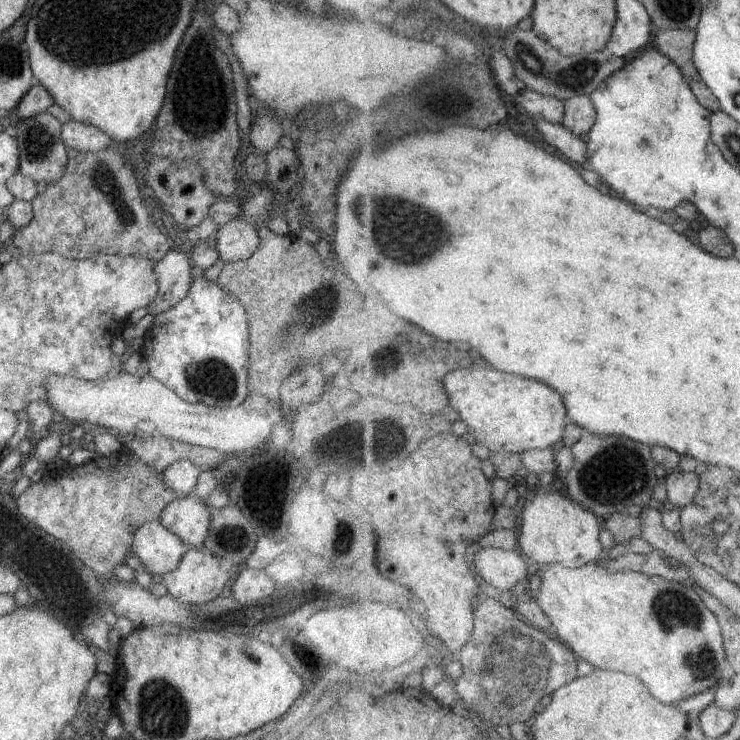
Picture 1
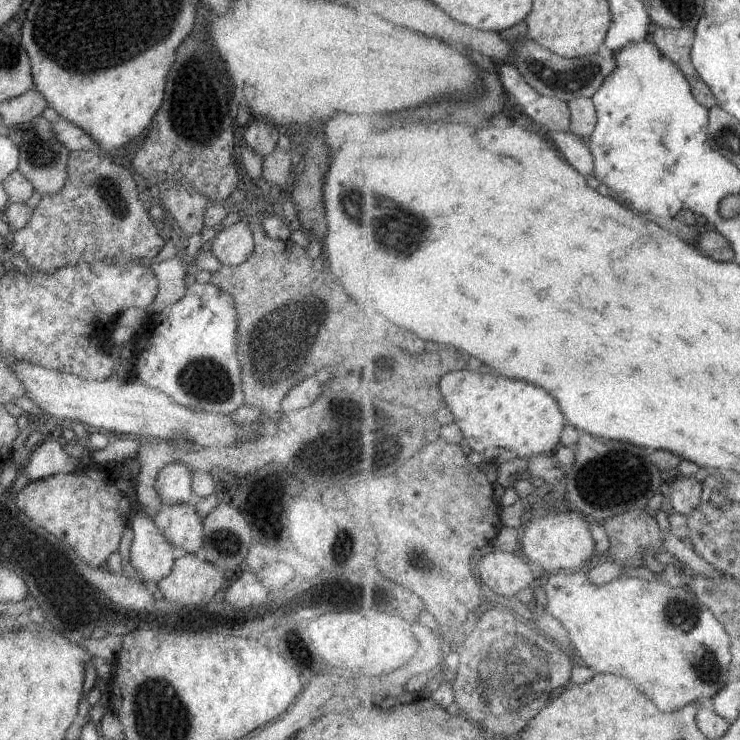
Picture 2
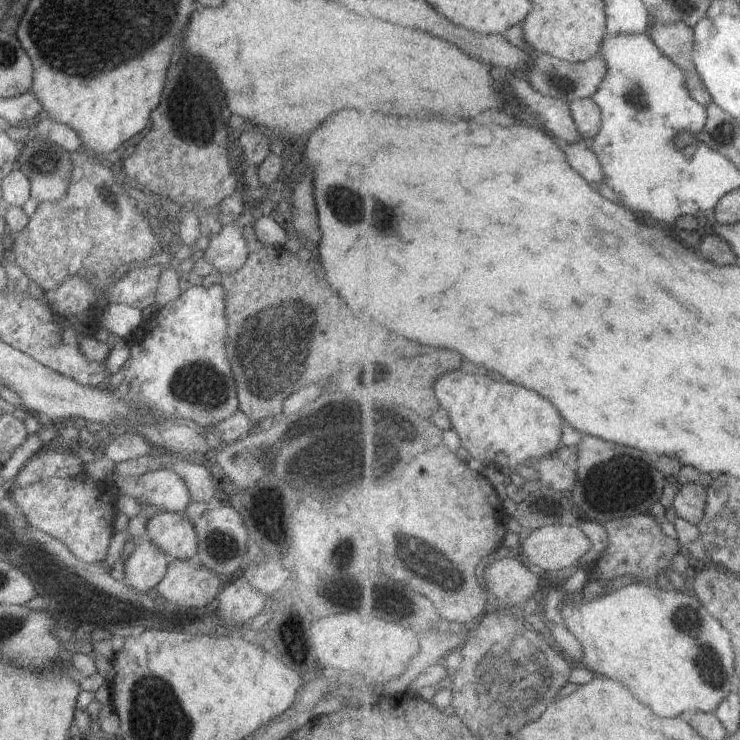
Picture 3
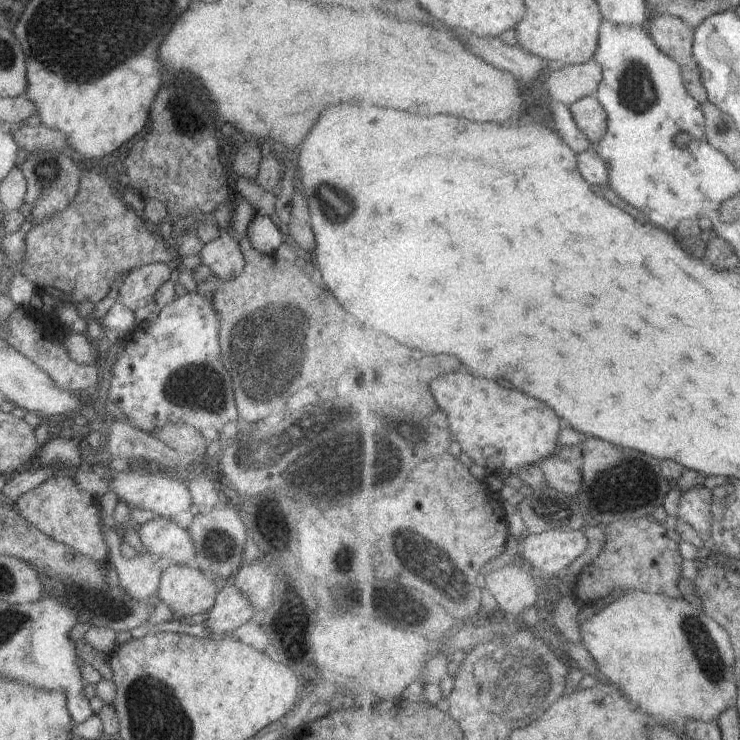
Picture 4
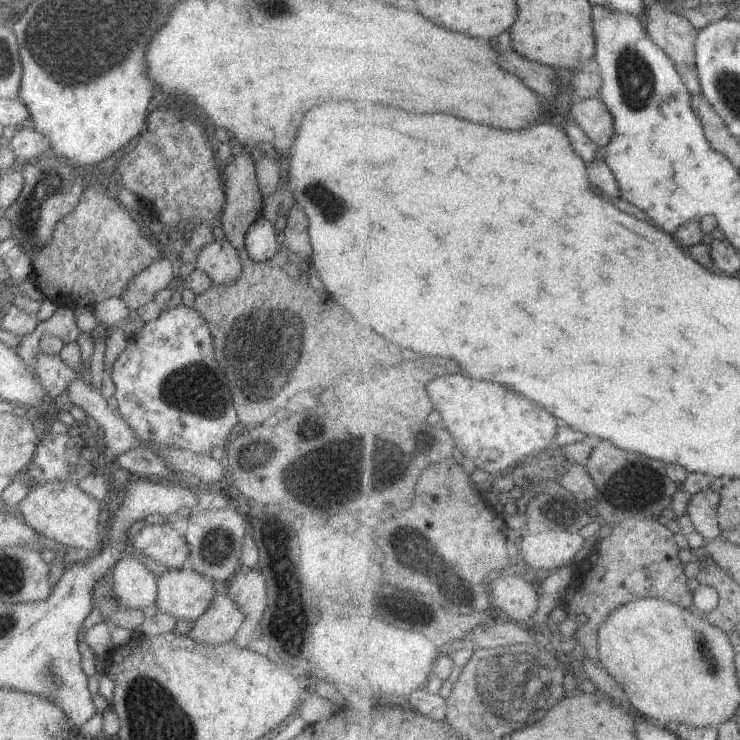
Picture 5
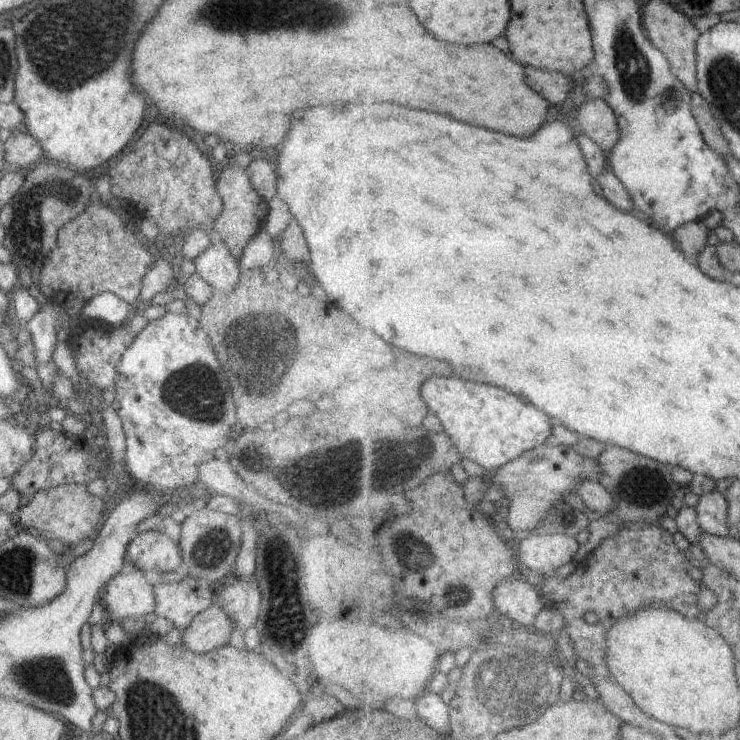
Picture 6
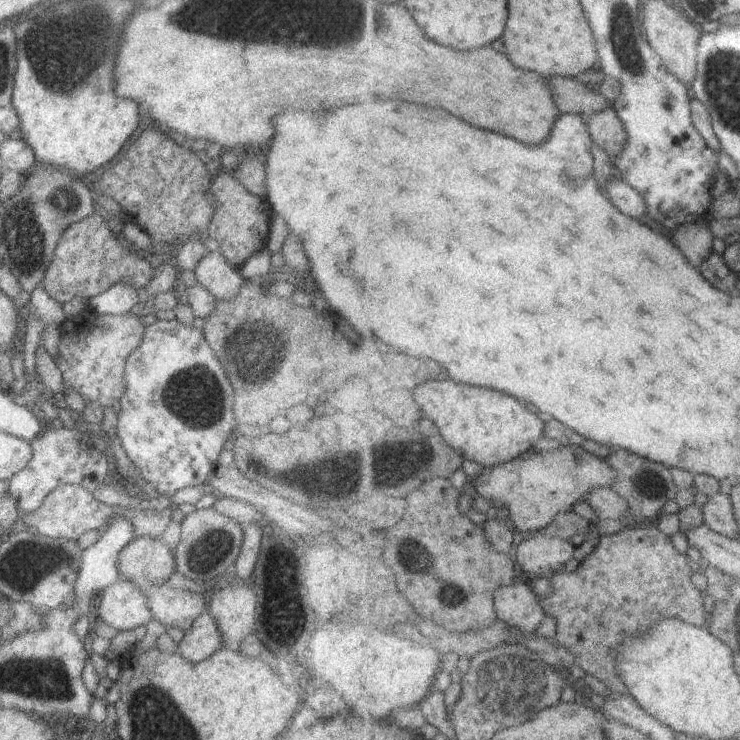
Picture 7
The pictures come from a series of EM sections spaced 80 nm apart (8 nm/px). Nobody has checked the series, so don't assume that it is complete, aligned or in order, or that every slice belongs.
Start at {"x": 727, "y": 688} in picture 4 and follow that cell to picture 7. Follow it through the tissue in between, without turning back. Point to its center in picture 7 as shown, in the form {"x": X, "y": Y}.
{"x": 684, "y": 676}

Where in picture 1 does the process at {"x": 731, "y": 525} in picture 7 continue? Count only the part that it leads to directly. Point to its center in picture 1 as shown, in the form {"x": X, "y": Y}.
{"x": 682, "y": 488}

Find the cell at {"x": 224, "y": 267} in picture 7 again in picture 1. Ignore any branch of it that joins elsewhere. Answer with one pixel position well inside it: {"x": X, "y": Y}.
{"x": 236, "y": 241}

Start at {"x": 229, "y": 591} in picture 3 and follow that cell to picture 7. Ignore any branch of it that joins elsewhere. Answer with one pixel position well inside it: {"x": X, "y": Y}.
{"x": 202, "y": 638}

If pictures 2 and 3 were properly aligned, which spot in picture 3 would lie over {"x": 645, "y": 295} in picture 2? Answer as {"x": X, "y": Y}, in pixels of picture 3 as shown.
{"x": 645, "y": 295}

